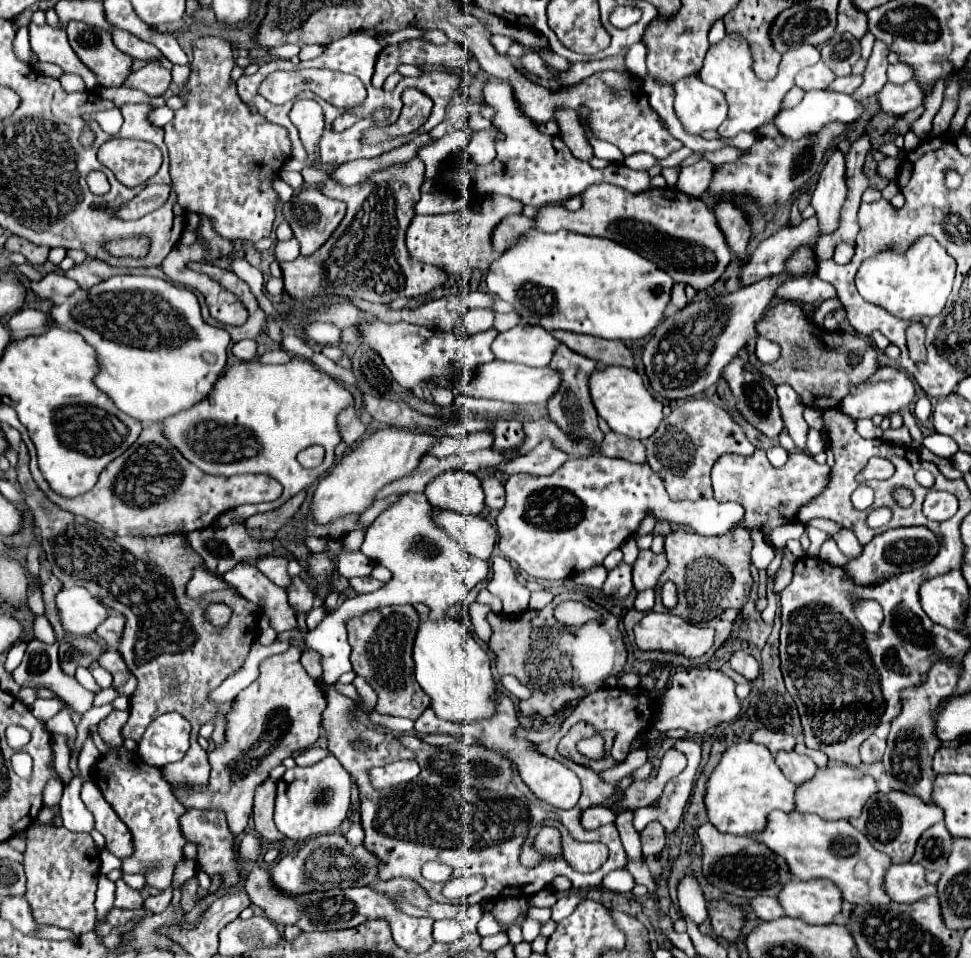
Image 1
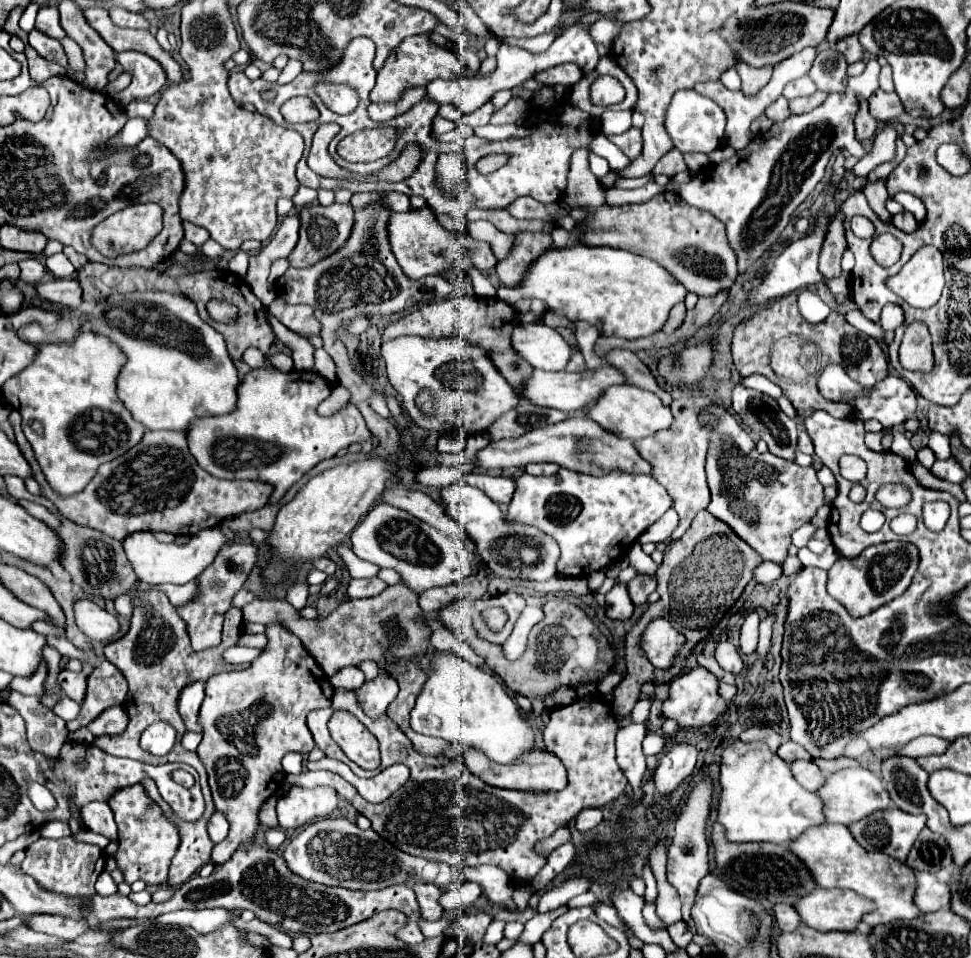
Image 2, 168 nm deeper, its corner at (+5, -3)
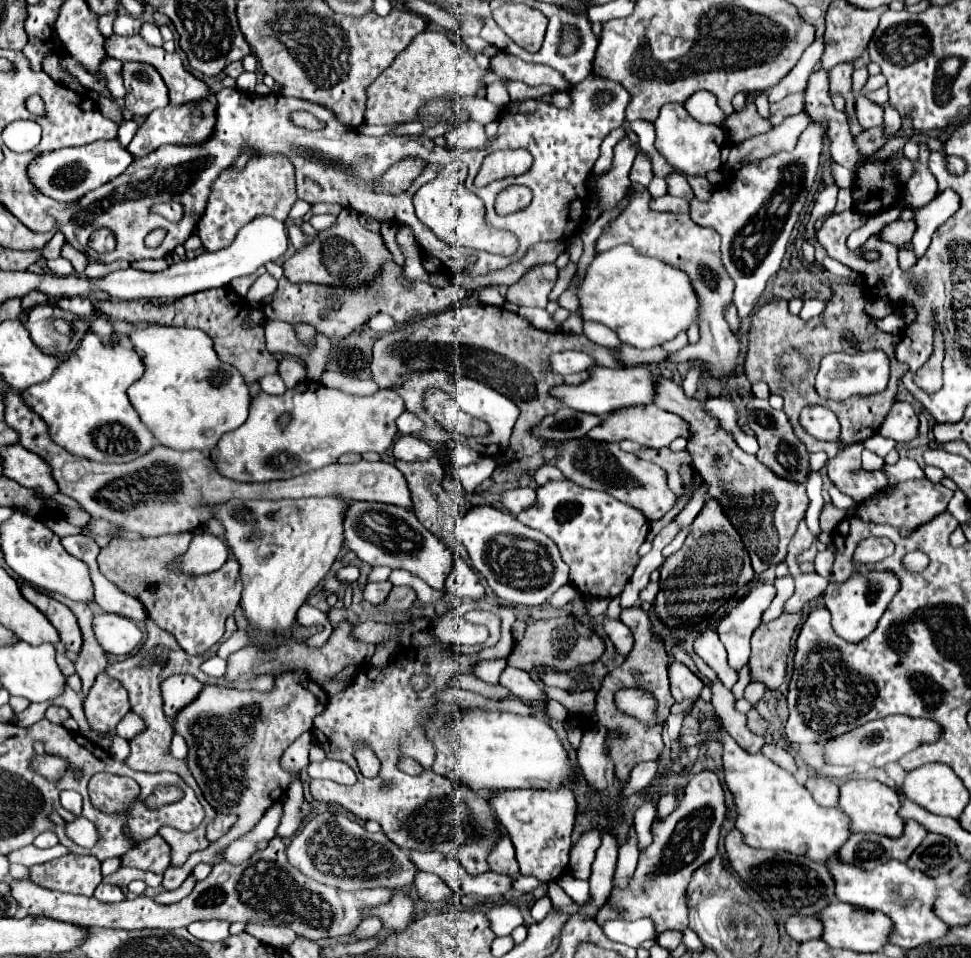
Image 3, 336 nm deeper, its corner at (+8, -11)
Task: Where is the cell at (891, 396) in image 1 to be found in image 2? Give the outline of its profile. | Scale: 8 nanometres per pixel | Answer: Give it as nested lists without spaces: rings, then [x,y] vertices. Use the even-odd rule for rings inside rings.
[[[895,375],[875,383],[871,389],[867,389],[863,395],[857,395],[849,403],[853,405],[857,419],[877,419],[885,431],[901,427],[917,409],[915,391]]]

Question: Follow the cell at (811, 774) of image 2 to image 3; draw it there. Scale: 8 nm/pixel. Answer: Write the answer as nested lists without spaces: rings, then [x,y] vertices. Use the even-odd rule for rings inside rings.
[[[814,775],[814,777],[810,777],[806,781],[804,787],[810,791],[810,795],[820,805],[824,805],[824,807],[836,807],[836,801],[838,801],[838,785],[832,779],[828,779],[824,775]]]

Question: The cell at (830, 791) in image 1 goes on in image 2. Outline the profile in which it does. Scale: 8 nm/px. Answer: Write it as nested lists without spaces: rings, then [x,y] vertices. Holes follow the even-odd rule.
[[[851,767],[851,769],[833,773],[827,779],[827,783],[823,785],[823,789],[819,791],[819,797],[823,797],[823,803],[825,803],[827,823],[841,823],[841,825],[857,823],[875,811],[887,809],[891,803],[891,797],[887,793],[883,781],[865,767]]]

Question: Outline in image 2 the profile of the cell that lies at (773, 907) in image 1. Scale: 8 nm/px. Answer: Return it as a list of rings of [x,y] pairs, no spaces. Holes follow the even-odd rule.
[[[785,903],[775,905],[775,919],[777,919],[781,931],[795,931],[801,925],[797,909],[793,905],[785,905]]]

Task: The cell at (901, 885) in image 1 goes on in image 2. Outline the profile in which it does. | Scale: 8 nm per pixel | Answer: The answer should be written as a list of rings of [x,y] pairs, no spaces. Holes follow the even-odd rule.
[[[917,873],[917,895],[915,895],[915,903],[919,905],[919,909],[923,909],[925,913],[933,913],[939,909],[947,909],[951,903],[951,889],[947,883],[937,881],[935,875],[931,873]]]

